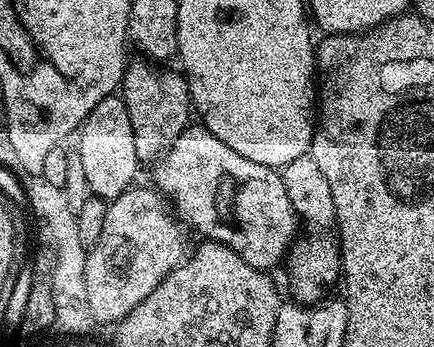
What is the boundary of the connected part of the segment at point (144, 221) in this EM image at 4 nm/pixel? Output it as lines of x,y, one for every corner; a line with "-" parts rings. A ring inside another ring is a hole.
134,185
119,197
108,200
103,233
86,250
84,262
89,267
121,267
121,303
125,303
121,307
121,319
187,258
182,224
161,192
149,187

